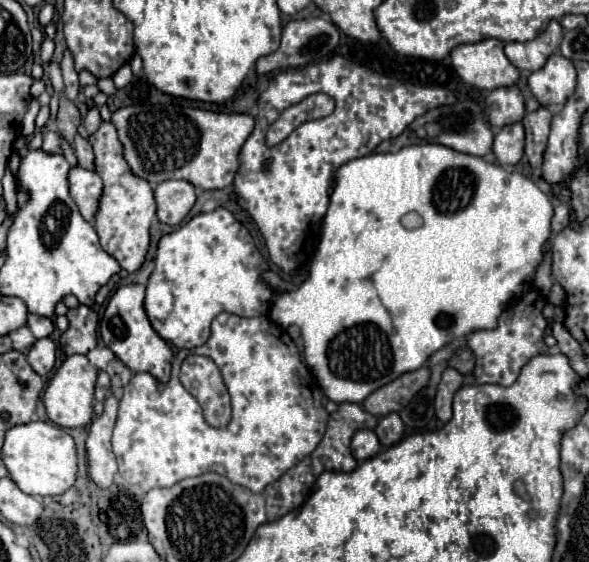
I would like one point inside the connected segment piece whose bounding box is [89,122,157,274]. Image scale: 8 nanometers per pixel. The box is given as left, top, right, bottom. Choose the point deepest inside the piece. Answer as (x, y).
(125, 212)

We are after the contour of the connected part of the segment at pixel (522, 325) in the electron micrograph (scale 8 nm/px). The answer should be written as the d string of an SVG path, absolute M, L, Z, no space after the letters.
M529 290L521 298L515 300L513 306L509 306L501 316L499 324L493 330L475 330L467 334L467 346L475 354L475 382L477 384L499 384L499 386L511 386L519 370L525 366L525 362L531 356L547 354L547 344L543 342L547 320L543 318L543 308L547 304L547 298L539 290Z

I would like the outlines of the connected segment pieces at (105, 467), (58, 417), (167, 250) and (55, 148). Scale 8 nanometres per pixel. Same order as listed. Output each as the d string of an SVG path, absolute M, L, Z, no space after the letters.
M109 396L105 400L103 414L93 418L87 438L87 464L89 476L99 488L109 488L117 474L117 460L111 452L111 434L117 420L117 400Z
M73 354L63 360L63 364L51 376L47 390L43 394L43 404L47 408L47 416L61 428L79 428L91 422L93 418L93 390L97 380L97 368L89 364L87 356Z
M217 208L213 212L197 214L185 226L179 226L171 234L165 234L157 244L155 268L149 276L145 296L145 312L149 316L149 322L163 340L171 342L179 350L203 346L209 338L209 326L217 314L231 312L237 316L261 316L269 310L273 292L259 278L263 270L267 270L267 262L255 248L247 228L237 222L229 210Z
M53 130L43 132L43 150L45 152L61 152L59 144L61 144L59 132L53 132Z

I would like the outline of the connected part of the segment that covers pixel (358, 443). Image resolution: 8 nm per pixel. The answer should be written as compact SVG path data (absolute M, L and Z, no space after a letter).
M359 430L353 440L351 440L351 454L357 462L363 462L377 454L379 450L379 440L373 430Z

